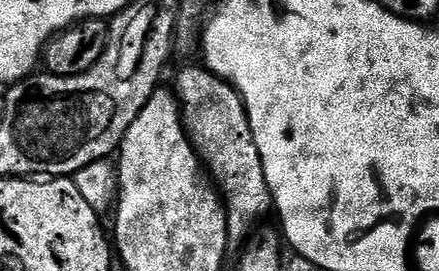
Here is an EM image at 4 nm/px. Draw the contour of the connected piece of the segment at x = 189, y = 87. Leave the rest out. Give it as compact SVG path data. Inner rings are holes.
M202 64L185 67L175 78L173 93L183 113L183 131L222 197L227 212L228 243L242 247L256 233L258 222L273 210L261 152L257 152L253 140L243 97L231 83L218 78Z

